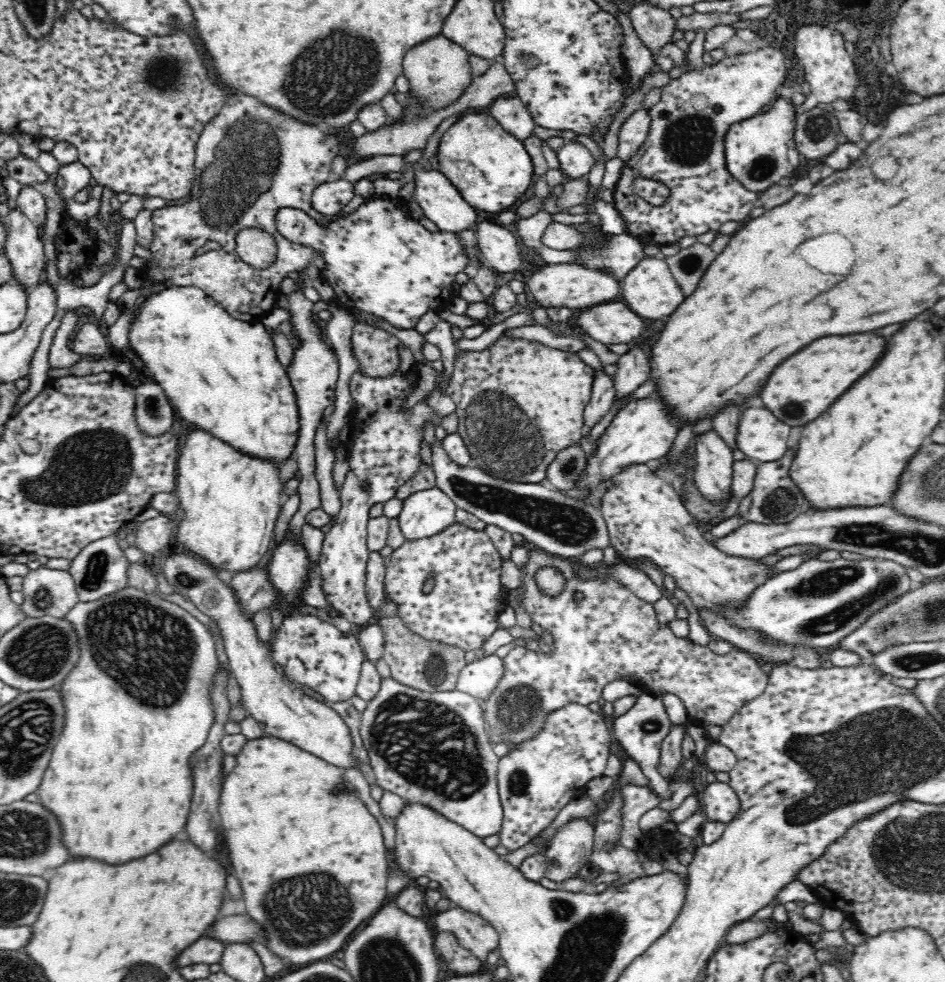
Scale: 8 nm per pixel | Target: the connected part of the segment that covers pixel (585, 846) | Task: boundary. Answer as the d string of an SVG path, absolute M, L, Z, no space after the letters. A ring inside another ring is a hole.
M572 818L552 836L545 852L552 882L564 882L566 878L579 876L579 870L589 862L594 848L595 825L589 818Z

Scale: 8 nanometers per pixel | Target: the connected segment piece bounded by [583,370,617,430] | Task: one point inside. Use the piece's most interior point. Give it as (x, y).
(603, 391)

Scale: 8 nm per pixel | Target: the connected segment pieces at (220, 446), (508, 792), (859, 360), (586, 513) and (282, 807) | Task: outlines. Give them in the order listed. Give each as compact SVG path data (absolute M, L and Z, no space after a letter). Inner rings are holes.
M195 429L186 438L177 462L174 491L180 501L181 514L175 520L173 546L194 554L219 572L230 576L256 567L270 548L280 514L280 469L274 461L252 457L202 429Z
M570 702L545 716L540 734L530 741L514 745L508 754L499 758L497 768L499 798L503 808L503 823L499 844L508 850L516 850L534 839L539 832L548 828L564 806L585 794L585 787L595 776L604 774L610 758L612 734L602 712L594 712L587 706Z
M850 334L850 336L826 336L814 340L798 354L782 362L760 390L764 406L788 426L804 426L818 418L838 396L842 396L854 380L862 378L874 362L884 354L886 338L876 334Z
M436 440L430 448L436 487L444 491L458 508L474 514L486 525L495 525L512 534L522 535L540 551L562 559L575 560L598 548L610 546L611 539L601 509L582 499L552 491L540 483L512 482L493 477L478 467L456 464Z
M264 736L247 740L242 750L235 757L236 765L223 780L219 799L220 810L218 812L222 816L222 826L224 826L224 832L226 832L226 838L228 838L230 860L232 860L232 866L234 866L234 874L240 880L242 890L244 890L244 904L246 904L248 915L252 916L258 924L262 924L262 928L268 934L268 938L266 938L268 948L284 959L284 962L288 965L308 965L315 961L329 960L348 942L350 934L364 920L372 918L382 908L382 905L388 901L388 898L386 898L388 861L386 860L386 847L384 847L380 824L370 814L364 802L359 797L357 798L357 794L346 791L344 786L348 781L346 781L343 769L298 748L298 746L294 746L291 742L286 742L281 738Z

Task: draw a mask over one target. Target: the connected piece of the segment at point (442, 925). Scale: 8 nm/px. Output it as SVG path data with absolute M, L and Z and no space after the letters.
M453 906L436 916L436 930L451 932L457 943L486 964L488 954L499 948L498 934L494 934L491 924L480 915Z

